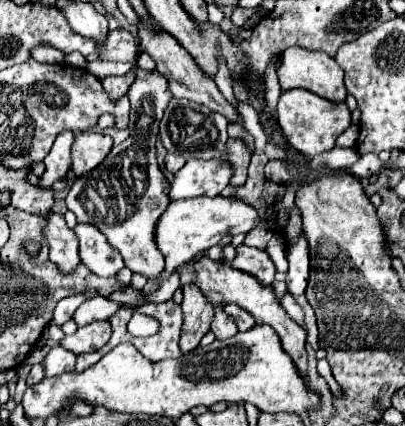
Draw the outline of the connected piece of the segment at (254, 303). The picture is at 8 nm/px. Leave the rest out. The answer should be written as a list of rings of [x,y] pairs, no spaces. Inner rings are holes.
[[[207,255],[197,259],[197,261],[189,261],[181,267],[177,267],[179,279],[181,279],[181,287],[185,287],[187,283],[197,283],[197,287],[203,291],[203,295],[207,297],[209,303],[217,305],[227,305],[227,303],[235,303],[241,309],[249,311],[257,323],[265,323],[269,327],[273,327],[281,339],[283,349],[291,355],[291,359],[295,361],[297,369],[301,371],[301,375],[305,377],[307,371],[307,353],[305,353],[305,331],[285,313],[285,309],[281,307],[275,291],[271,285],[261,285],[261,281],[245,271],[233,269],[229,263],[225,261],[211,261]]]

